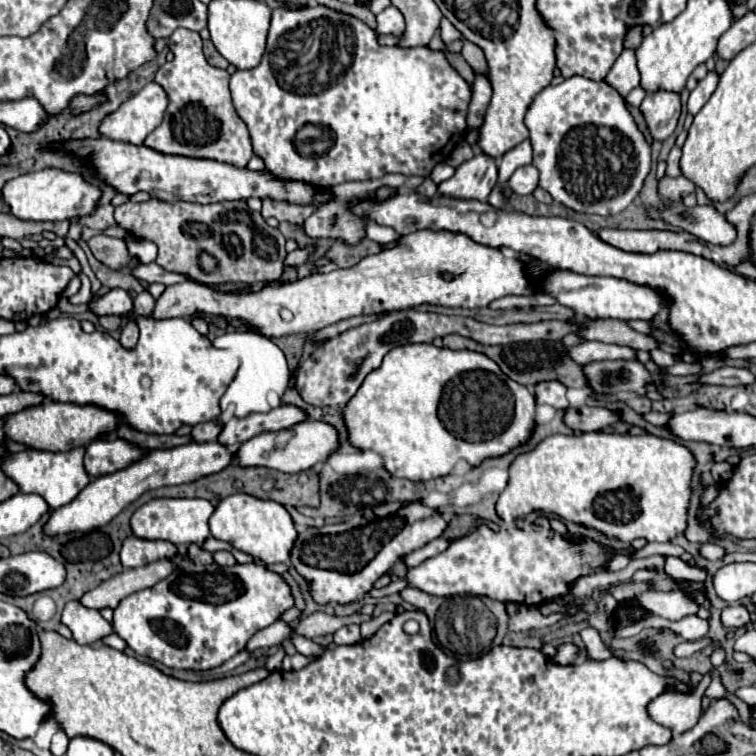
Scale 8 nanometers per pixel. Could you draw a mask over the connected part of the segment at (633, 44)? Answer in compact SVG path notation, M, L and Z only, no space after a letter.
M635 25L627 31L623 47L625 49L637 49L641 45L641 41L643 41L643 25Z

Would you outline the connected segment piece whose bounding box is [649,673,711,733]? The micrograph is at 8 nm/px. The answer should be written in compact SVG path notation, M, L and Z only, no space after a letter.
M707 674L710 676L703 676L702 681L696 686L695 693L690 693L694 695L667 691L659 695L655 701L651 701L651 717L657 723L669 727L673 733L683 733L691 729L691 725L695 725L695 721L699 721L701 715L702 685L709 686L711 682L711 674Z

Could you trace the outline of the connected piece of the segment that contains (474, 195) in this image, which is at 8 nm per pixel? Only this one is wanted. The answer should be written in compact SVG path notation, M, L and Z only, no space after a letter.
M477 153L473 159L461 163L455 175L439 183L439 193L455 199L477 199L487 201L493 187L497 185L497 163L485 153Z

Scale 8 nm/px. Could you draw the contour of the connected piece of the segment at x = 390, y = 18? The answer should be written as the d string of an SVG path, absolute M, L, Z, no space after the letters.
M393 5L381 11L377 15L377 31L391 33L391 35L403 35L403 13L399 13L399 9L395 9Z

